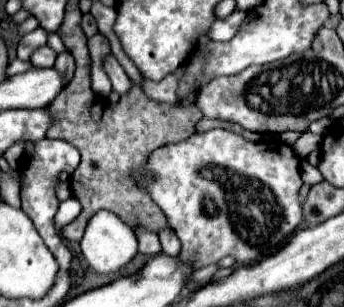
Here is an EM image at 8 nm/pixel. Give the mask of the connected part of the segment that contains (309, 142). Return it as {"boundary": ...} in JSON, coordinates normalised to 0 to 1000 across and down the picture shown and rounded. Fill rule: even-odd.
{"boundary":[[[892,423],[892,430],[881,430],[881,436],[869,443],[869,456],[852,469],[852,489],[858,489],[858,502],[863,502],[869,515],[887,515],[898,495],[922,489],[927,469],[933,469],[933,443],[916,443],[910,430]]]}

